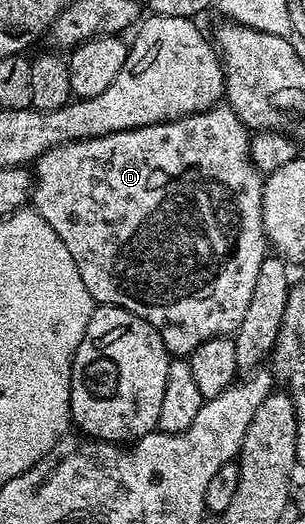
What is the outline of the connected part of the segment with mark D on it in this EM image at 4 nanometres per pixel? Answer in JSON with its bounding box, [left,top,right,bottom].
[31,104,267,356]

